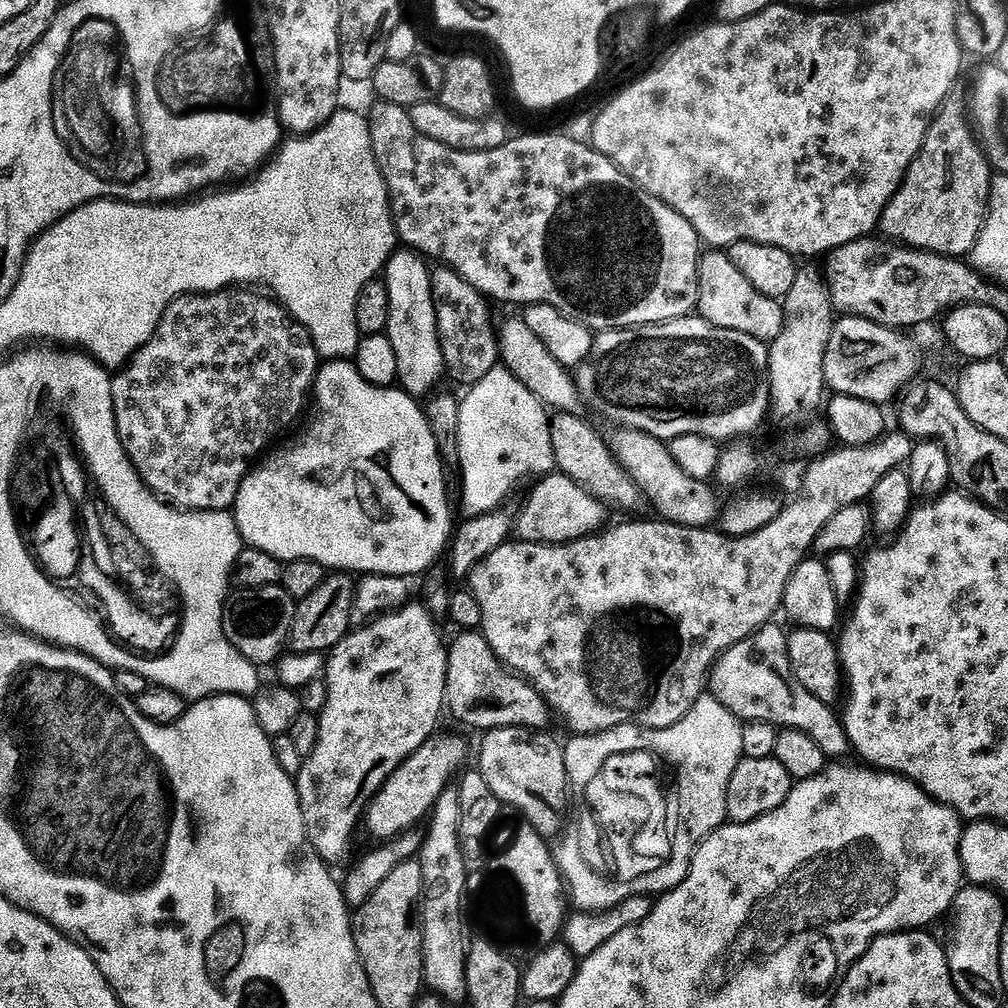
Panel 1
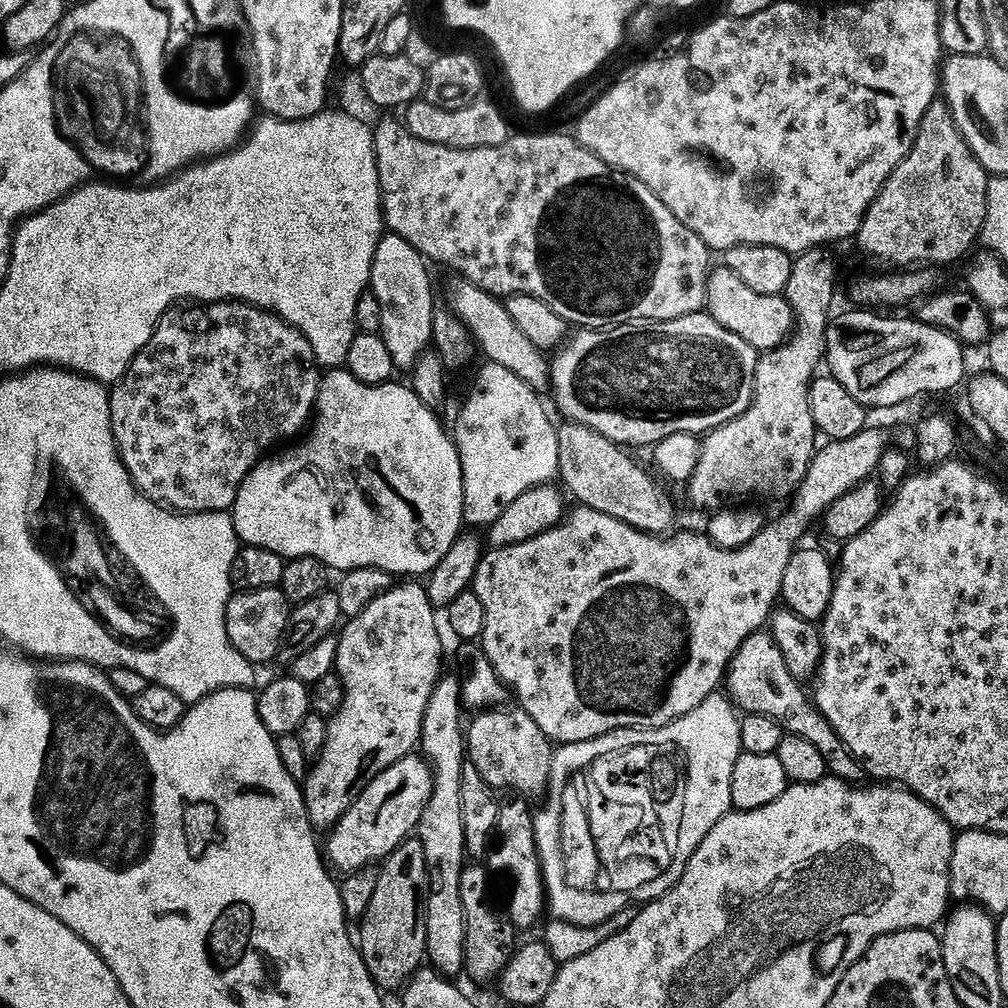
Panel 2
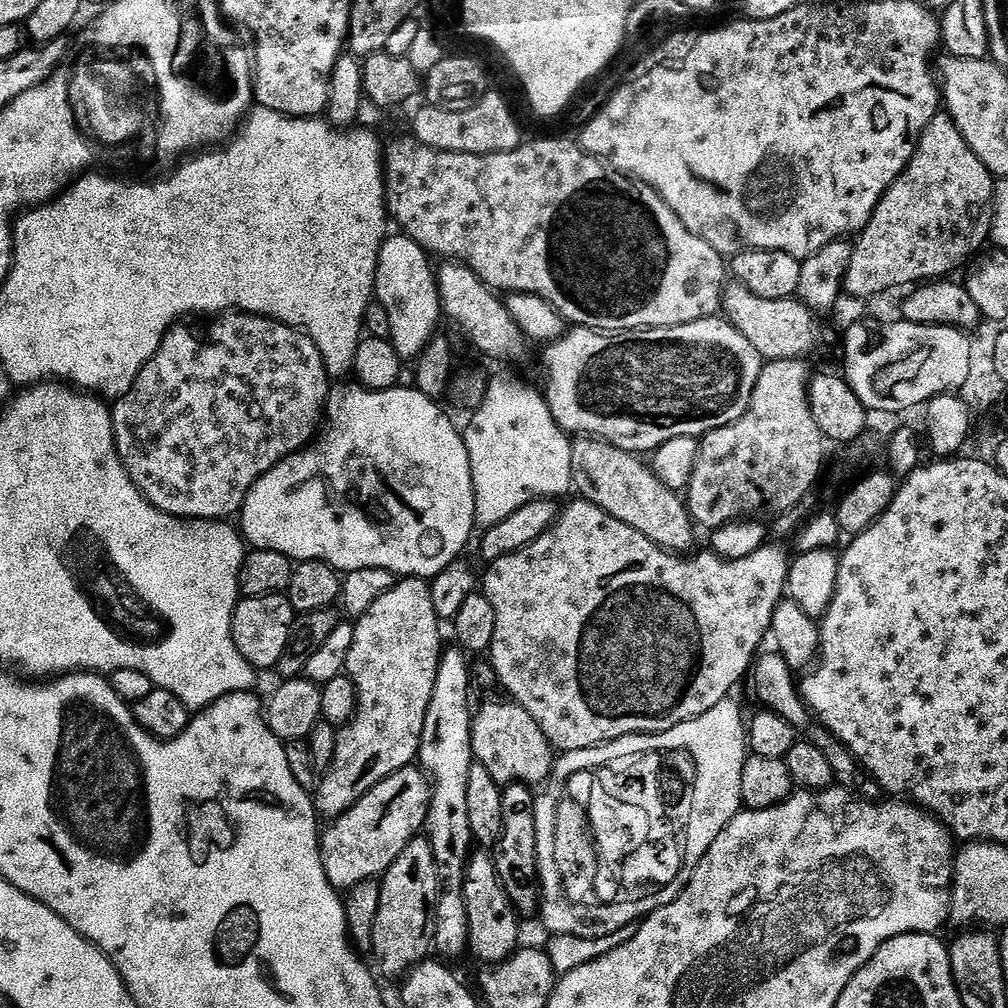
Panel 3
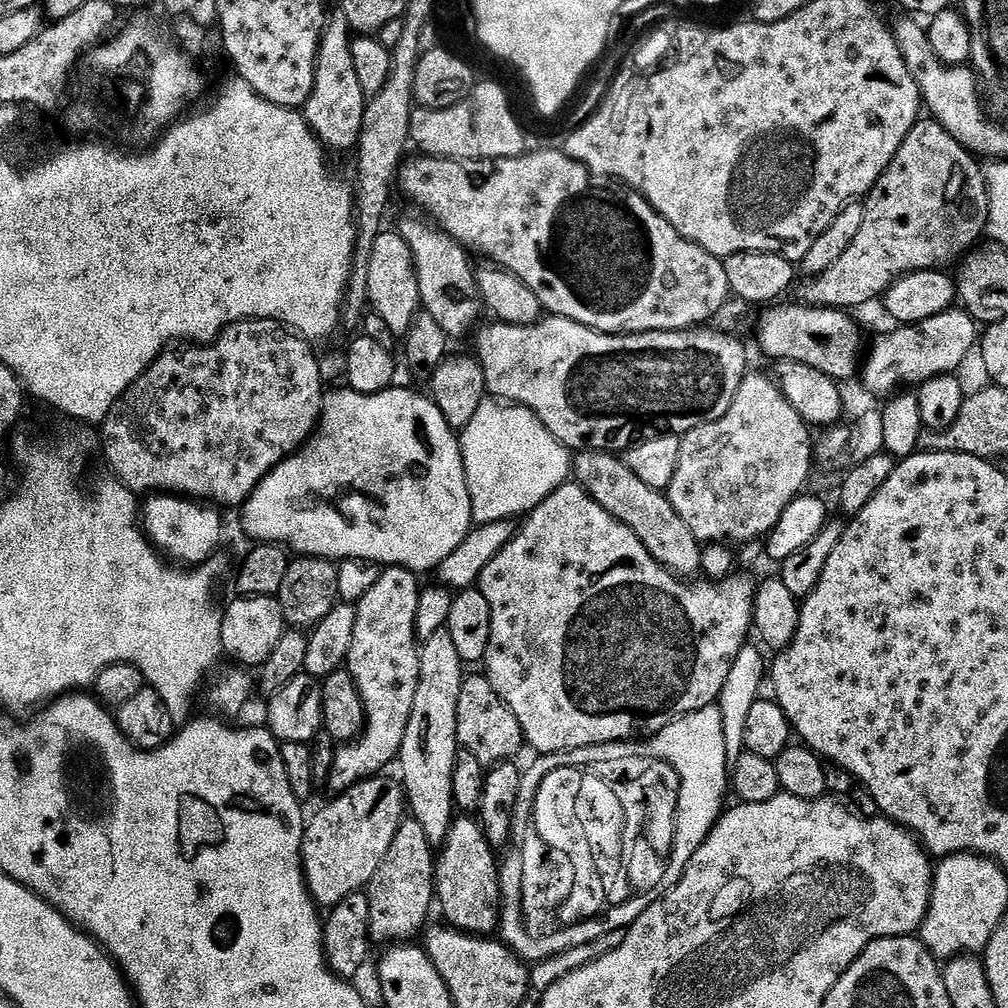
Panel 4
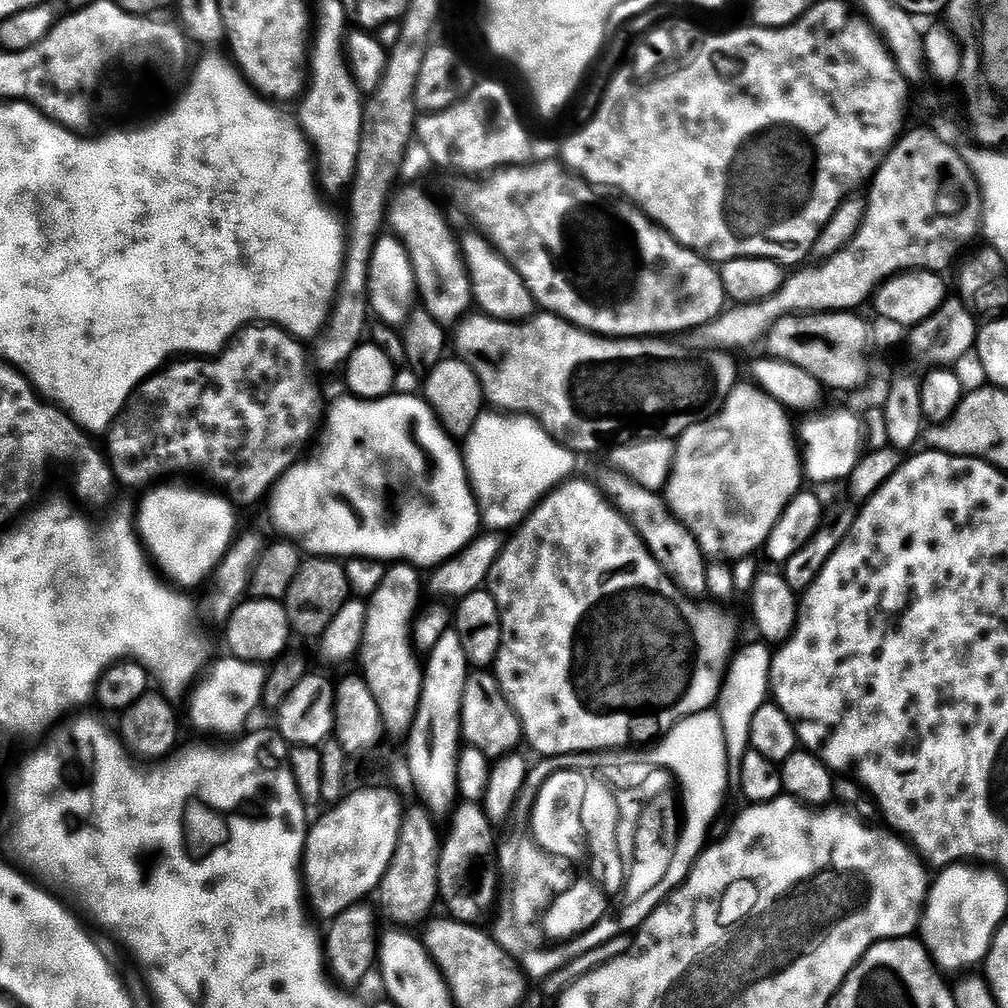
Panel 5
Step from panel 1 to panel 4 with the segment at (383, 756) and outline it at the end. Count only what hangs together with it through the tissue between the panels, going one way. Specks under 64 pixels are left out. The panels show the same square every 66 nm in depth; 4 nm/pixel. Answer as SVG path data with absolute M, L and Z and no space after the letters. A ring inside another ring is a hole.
M388 566L381 571L378 582L374 584L356 604L356 626L354 628L354 642L350 646L350 654L346 661L347 671L356 680L358 690L364 698L366 711L366 725L362 735L348 743L336 753L336 760L332 764L330 783L336 790L351 789L353 784L375 777L388 763L395 761L404 745L408 723L412 718L412 711L416 702L420 686L420 664L422 652L418 647L416 633L416 616L419 614L422 584L419 584L417 573L409 572L406 568Z

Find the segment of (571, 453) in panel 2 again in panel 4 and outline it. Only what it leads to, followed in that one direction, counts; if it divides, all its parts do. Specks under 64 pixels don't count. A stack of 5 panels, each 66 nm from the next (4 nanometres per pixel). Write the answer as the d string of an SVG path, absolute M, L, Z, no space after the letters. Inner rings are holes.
M580 450L574 456L574 480L586 489L615 520L622 522L646 546L646 550L661 566L681 577L692 578L701 571L702 545L694 538L690 526L682 522L682 514L674 510L661 489L651 488L630 470L623 459L608 452Z

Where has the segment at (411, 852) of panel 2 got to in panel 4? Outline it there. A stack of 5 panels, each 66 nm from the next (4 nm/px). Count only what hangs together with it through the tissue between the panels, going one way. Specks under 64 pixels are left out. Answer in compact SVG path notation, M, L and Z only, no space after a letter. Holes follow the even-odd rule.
M415 818L405 819L401 824L400 830L388 856L380 864L380 869L374 874L372 883L366 889L366 895L370 906L370 918L372 919L372 936L384 940L392 940L388 942L412 942L420 931L425 931L424 923L428 920L432 908L434 912L434 897L436 894L436 860L434 852L432 856L433 841L426 834L426 830Z

